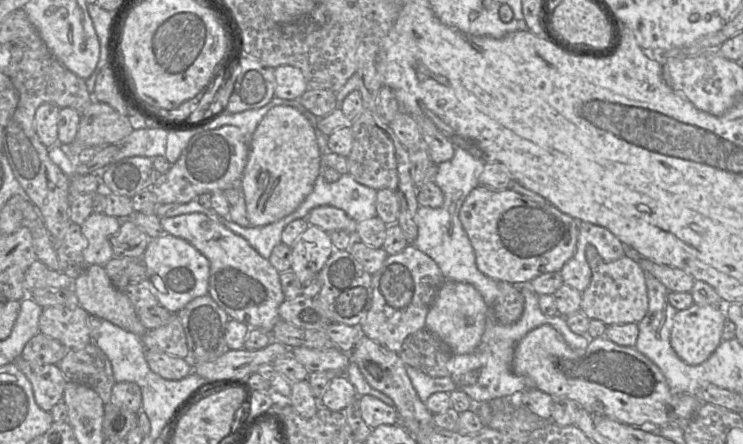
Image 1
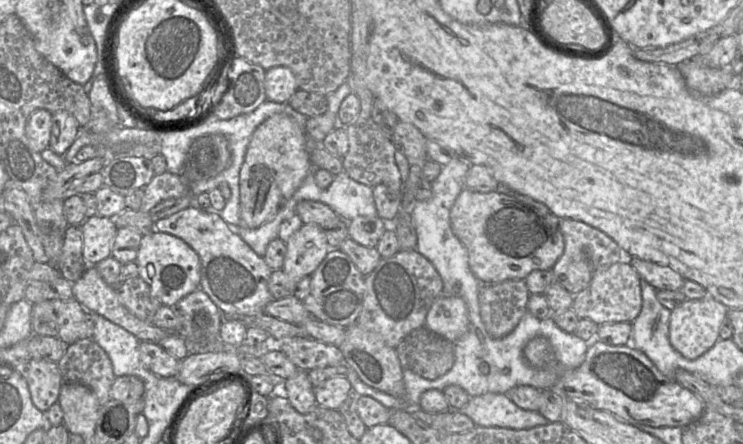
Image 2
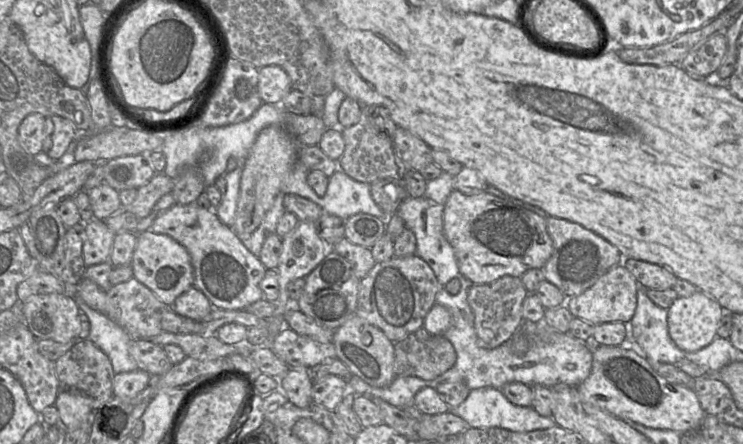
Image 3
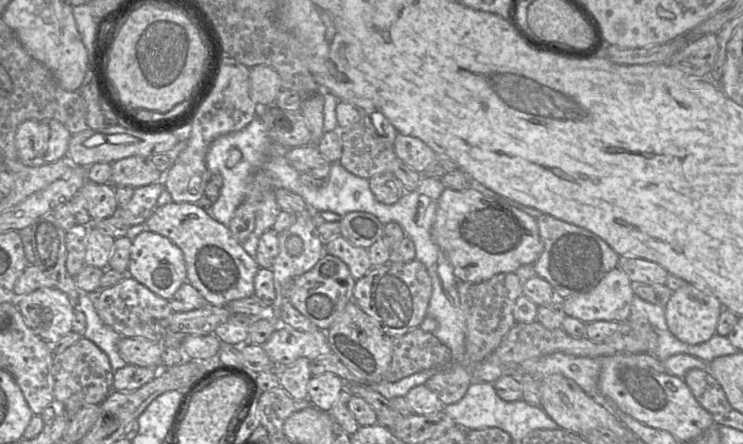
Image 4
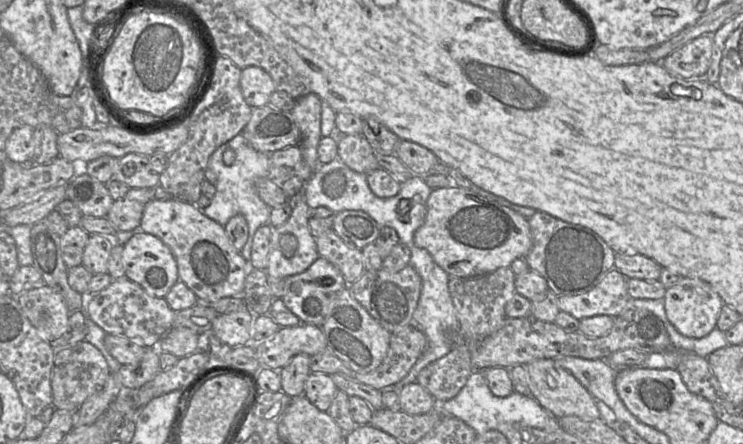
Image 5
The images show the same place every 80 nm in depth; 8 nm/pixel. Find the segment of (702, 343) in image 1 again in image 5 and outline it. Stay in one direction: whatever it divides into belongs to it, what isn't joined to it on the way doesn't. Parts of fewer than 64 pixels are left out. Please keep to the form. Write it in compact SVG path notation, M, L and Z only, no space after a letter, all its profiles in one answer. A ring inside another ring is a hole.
M680 277L676 284L667 288L663 300L669 322L680 334L694 339L707 336L716 327L724 305L721 297L708 283L688 277Z

